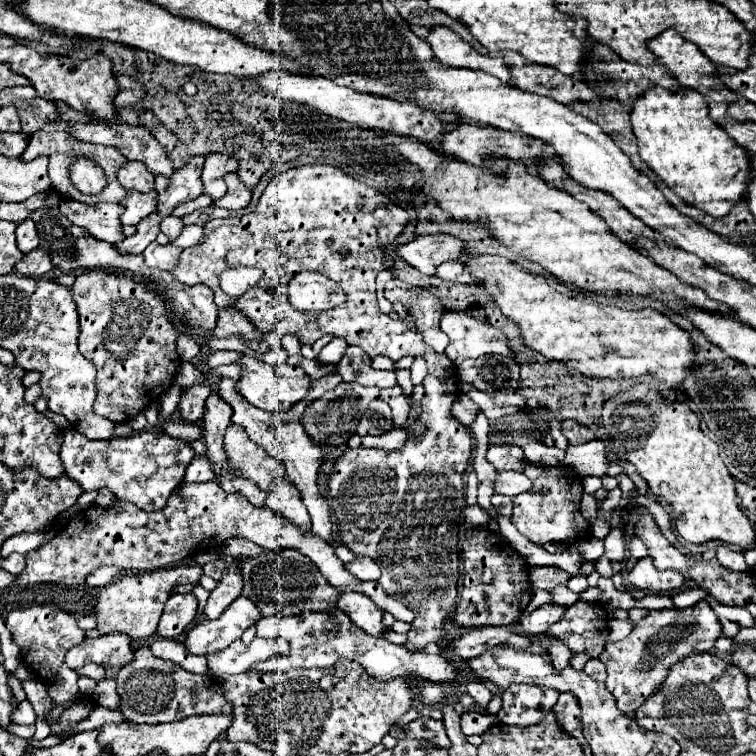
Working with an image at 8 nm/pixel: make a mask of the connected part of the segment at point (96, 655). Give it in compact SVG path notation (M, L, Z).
M105 634L101 638L87 638L87 642L71 648L65 656L65 663L72 670L88 663L105 666L123 666L131 662L133 648L131 638L123 634Z

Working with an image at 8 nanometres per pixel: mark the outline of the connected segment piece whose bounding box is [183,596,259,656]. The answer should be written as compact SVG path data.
M239 596L235 602L229 604L223 616L219 616L217 620L205 618L195 628L191 628L183 644L191 654L209 656L213 652L227 648L233 640L241 638L241 634L257 620L259 610L255 608L255 604L249 598Z

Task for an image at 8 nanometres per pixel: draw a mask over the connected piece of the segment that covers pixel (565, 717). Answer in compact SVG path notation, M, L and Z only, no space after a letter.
M571 692L559 694L559 700L553 710L559 718L559 724L567 728L567 732L575 736L579 744L583 744L583 750L587 750L587 740L581 734L581 710L579 710L579 702L575 700L575 696L571 696Z

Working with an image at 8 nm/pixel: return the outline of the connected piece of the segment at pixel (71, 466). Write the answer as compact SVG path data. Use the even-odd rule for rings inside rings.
M69 430L61 446L65 474L75 480L83 492L107 486L119 500L129 500L141 510L161 510L171 492L183 482L185 468L195 456L193 448L177 442L165 432L141 430L129 438L87 440L83 434Z

